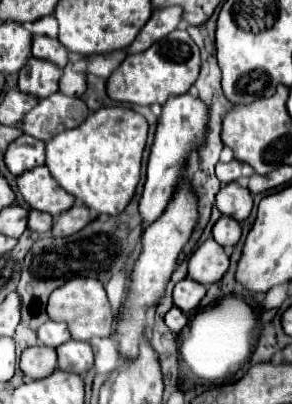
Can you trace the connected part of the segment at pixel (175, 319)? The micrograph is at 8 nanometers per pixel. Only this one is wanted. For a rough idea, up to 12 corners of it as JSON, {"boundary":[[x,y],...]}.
{"boundary":[[175,306],[165,314],[167,324],[175,334],[187,326],[187,318]]}

